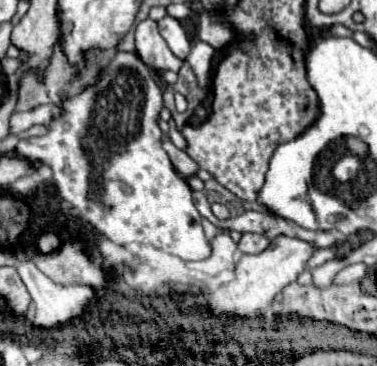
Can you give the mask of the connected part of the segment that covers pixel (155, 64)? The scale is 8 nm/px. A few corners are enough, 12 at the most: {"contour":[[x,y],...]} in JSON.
{"contour":[[151,18],[137,24],[137,56],[151,70],[177,72],[173,56]]}

